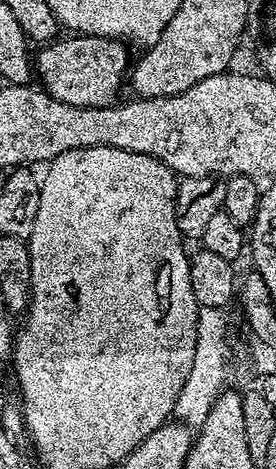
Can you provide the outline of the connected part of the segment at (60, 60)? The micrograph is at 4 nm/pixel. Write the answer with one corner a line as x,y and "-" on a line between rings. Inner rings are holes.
81,34
67,36
64,42
52,40
42,47
40,54
33,58
33,70
37,75
37,82
48,94
70,106
109,106
120,97
119,85
124,85
125,75
129,70
127,62
128,47
117,38
98,38
95,34

